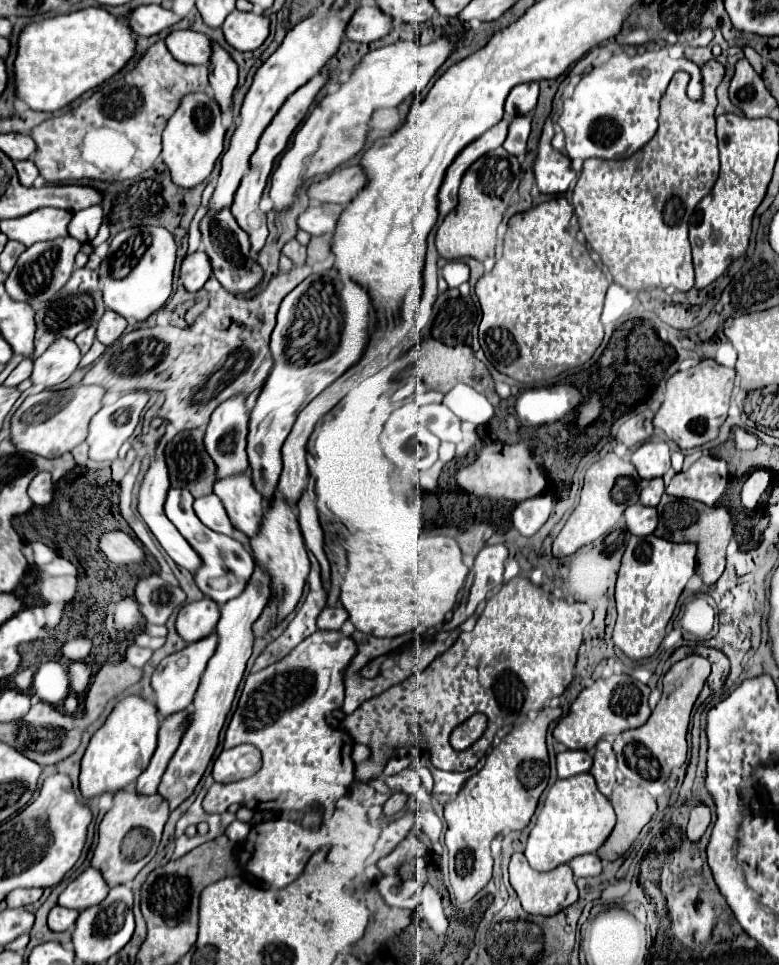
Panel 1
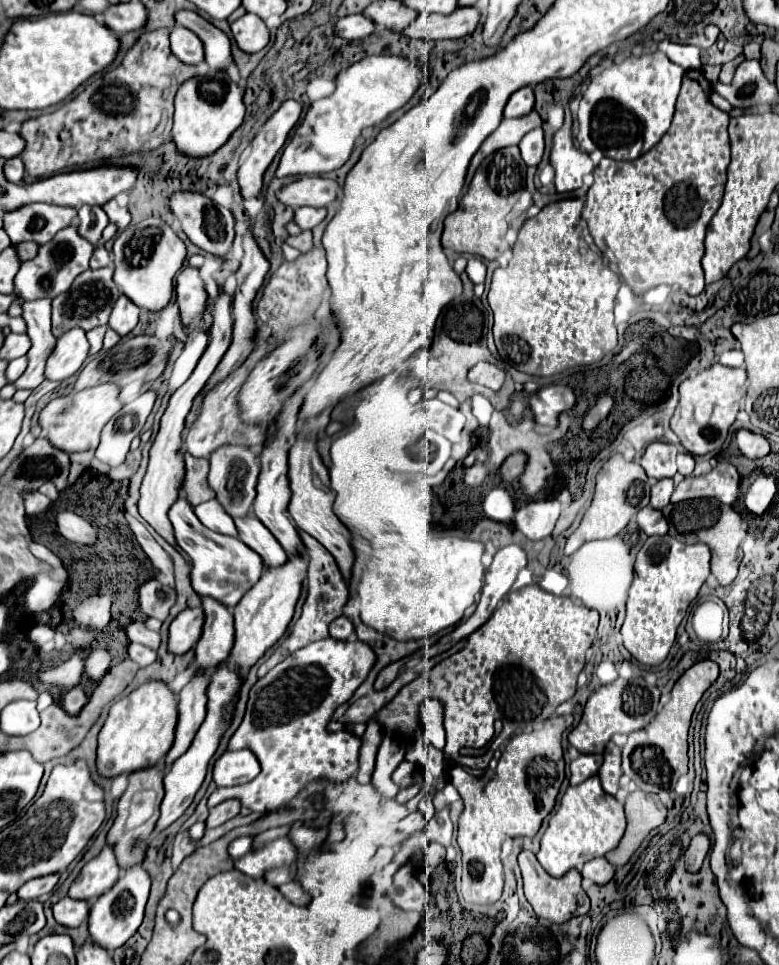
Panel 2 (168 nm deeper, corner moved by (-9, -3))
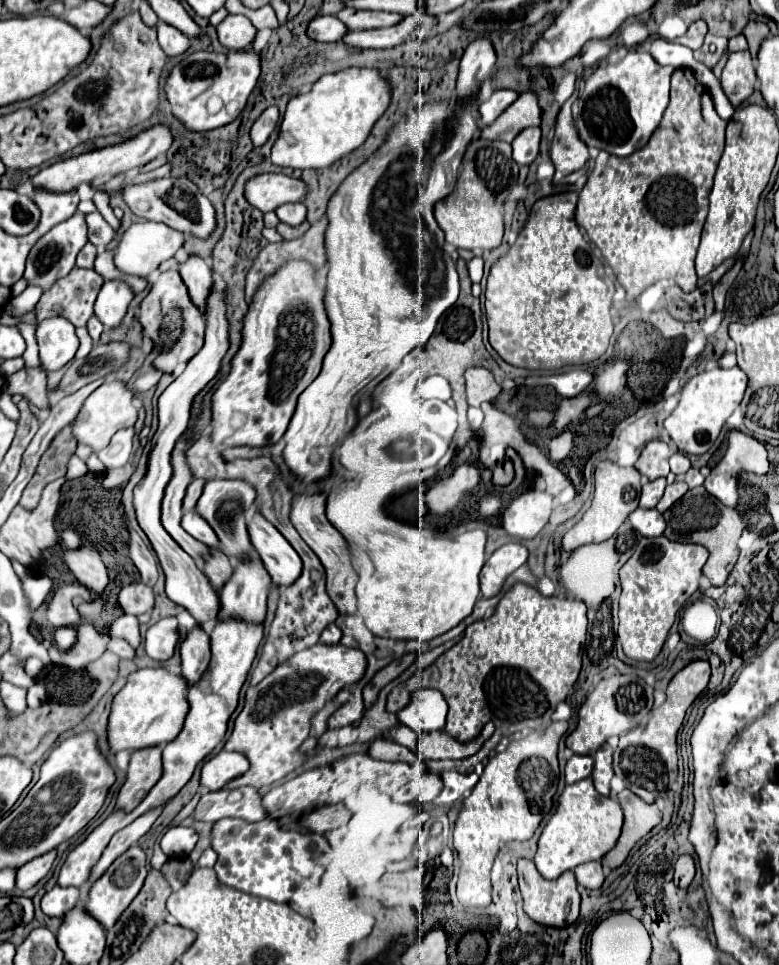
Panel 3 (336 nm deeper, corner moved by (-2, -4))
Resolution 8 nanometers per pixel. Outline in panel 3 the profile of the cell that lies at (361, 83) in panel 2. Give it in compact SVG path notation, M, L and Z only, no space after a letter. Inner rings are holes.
M351 68L319 78L311 92L291 98L279 138L271 148L271 162L281 168L319 170L359 148L373 124L391 104L391 86L377 68Z

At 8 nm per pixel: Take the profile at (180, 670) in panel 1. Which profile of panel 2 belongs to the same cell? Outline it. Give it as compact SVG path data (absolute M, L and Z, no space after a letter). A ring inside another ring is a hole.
M200 595L204 609L204 627L196 643L196 661L192 669L216 669L230 653L234 641L234 617L220 601Z

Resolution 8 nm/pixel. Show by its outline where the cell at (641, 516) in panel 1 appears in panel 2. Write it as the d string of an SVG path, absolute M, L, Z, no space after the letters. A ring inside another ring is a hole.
M654 507L640 509L636 515L636 521L646 535L664 535L668 531L668 521L664 519L662 511L658 511Z

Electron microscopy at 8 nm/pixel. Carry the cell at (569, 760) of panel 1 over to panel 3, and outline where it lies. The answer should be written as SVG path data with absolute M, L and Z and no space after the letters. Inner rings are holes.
M573 754L565 764L565 782L575 784L575 782L591 776L591 772L593 772L593 758Z

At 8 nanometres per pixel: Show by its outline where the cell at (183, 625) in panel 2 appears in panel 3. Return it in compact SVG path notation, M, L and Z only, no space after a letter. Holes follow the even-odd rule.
M167 616L159 620L157 624L149 626L145 634L145 650L153 660L165 662L173 658L175 648L179 644L179 628L177 628L177 616Z

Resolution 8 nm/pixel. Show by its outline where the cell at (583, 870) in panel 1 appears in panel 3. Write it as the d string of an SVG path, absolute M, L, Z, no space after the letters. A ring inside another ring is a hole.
M585 862L583 866L577 866L573 870L575 878L579 884L583 884L585 888L601 888L605 874L601 870L601 862Z

